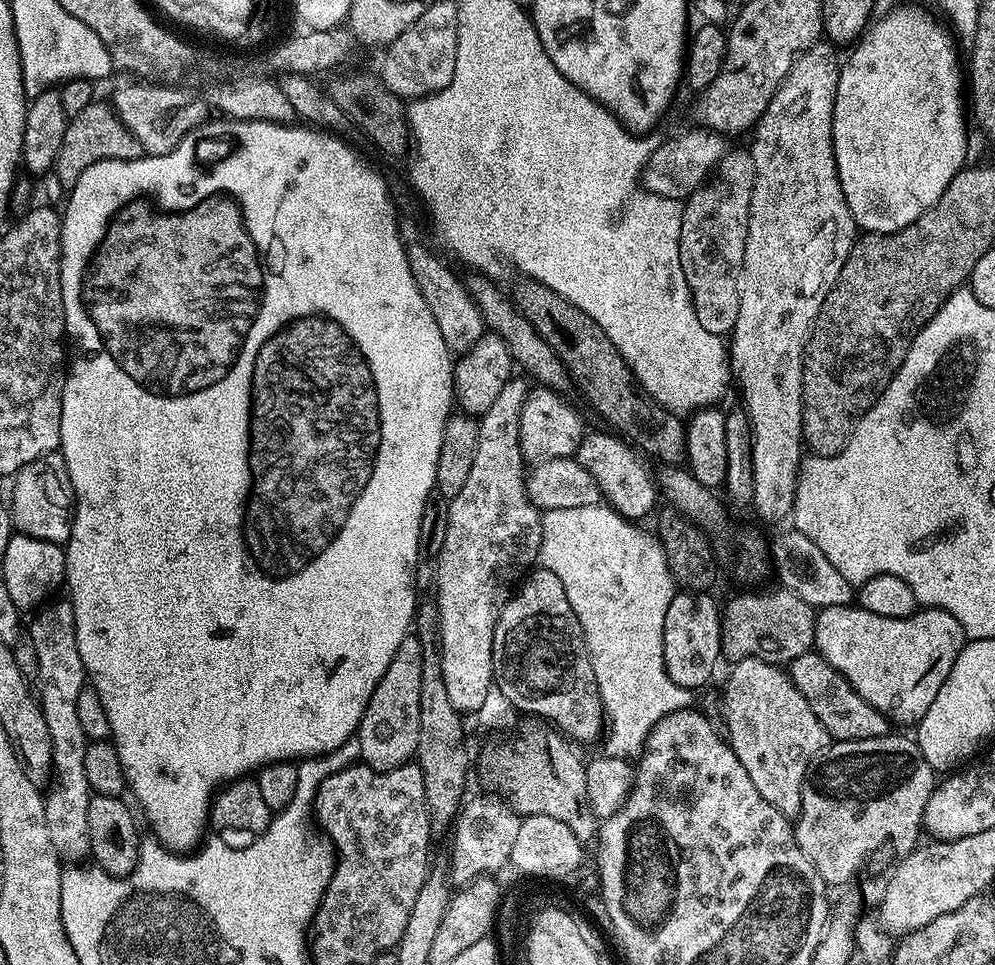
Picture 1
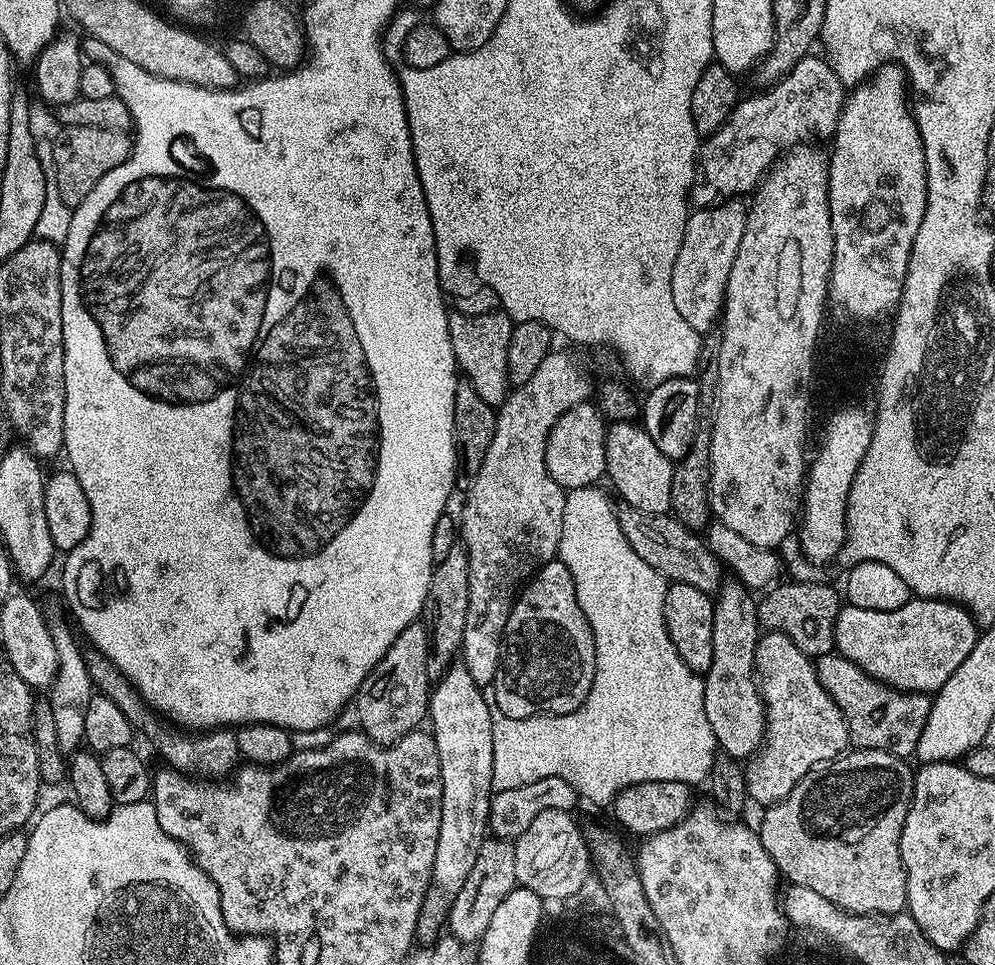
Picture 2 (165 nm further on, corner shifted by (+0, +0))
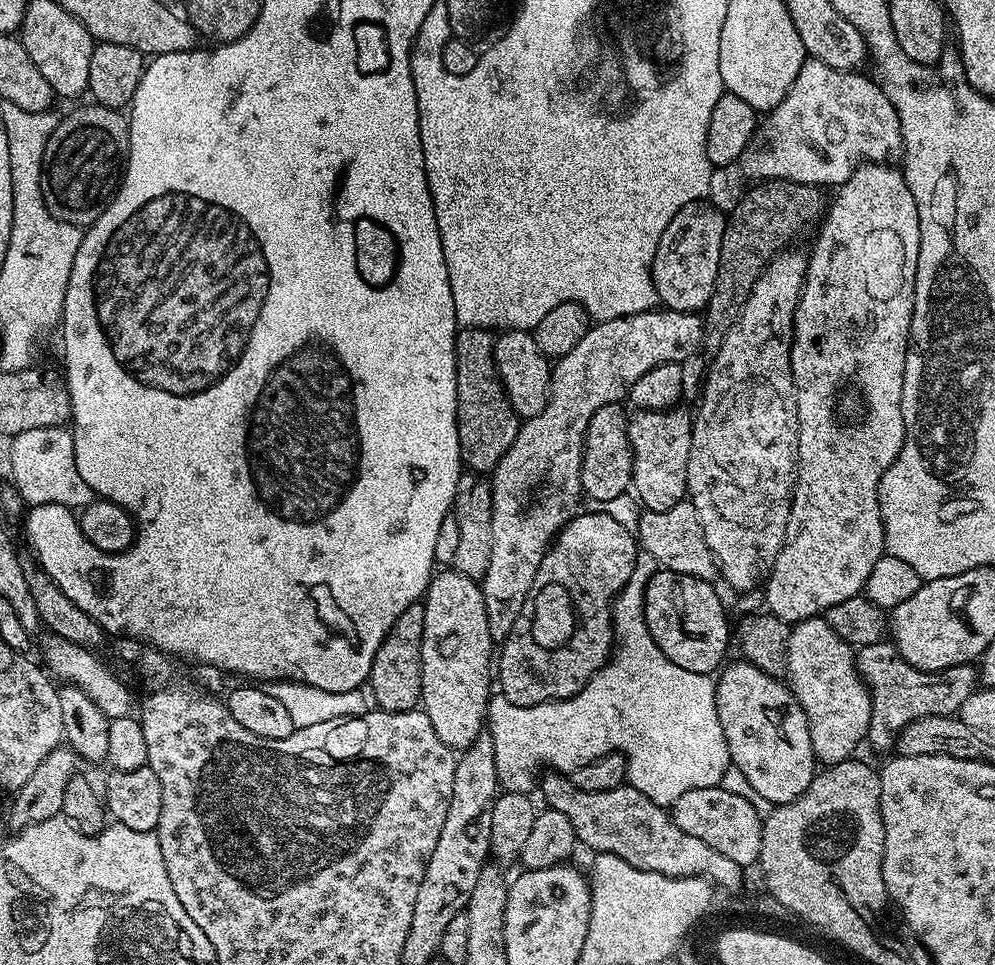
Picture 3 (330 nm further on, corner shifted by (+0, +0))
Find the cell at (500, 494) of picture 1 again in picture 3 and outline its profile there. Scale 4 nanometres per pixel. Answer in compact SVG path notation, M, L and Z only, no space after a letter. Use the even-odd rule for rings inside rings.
M639 312L593 323L586 338L551 365L552 381L542 414L521 423L510 450L490 474L494 546L482 587L493 641L503 642L513 635L516 619L524 616L524 603L533 595L542 558L560 529L581 511L580 467L590 418L602 406L620 404L634 382L654 366L683 365L691 352L701 351L703 342L704 321L695 312Z

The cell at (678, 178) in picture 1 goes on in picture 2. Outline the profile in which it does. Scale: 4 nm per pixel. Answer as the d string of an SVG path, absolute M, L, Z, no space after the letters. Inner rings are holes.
M816 54L803 56L792 72L785 74L771 88L757 93L757 96L745 95L733 108L727 122L701 143L698 153L698 179L693 183L690 193L691 203L696 208L712 208L726 200L747 197L759 188L760 181L771 172L773 164L785 152L797 147L801 142L811 141L811 136L835 136L836 123L846 99L844 83L838 78L838 74L834 74L828 61Z

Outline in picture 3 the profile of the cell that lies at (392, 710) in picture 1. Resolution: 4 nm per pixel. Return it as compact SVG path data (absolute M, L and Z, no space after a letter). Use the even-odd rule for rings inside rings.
M417 602L406 606L402 614L390 626L384 640L378 646L372 663L371 699L382 712L410 712L420 704L422 690L422 626L424 625L424 606Z

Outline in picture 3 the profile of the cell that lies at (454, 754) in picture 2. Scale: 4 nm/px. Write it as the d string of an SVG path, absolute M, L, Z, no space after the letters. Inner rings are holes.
M440 570L428 583L422 603L420 704L438 738L450 749L463 750L485 731L488 701L494 688L494 641L486 622L484 590L477 581L466 578L461 572Z

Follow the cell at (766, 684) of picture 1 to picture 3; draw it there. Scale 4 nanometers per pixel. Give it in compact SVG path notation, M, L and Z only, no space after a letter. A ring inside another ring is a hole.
M823 615L812 616L809 620L800 620L791 625L788 634L788 649L784 655L786 683L793 696L800 701L802 710L810 726L810 742L814 746L814 754L821 765L841 764L849 759L852 752L861 743L865 743L872 713L872 695L856 671L856 654L853 645L846 643L828 624Z

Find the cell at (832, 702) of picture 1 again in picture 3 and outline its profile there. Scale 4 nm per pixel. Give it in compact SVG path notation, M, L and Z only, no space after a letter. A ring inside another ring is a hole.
M891 642L862 644L855 649L855 654L856 671L860 673L861 680L868 688L868 693L872 695L872 713L866 740L869 745L872 743L880 752L886 751L887 748L895 749L900 738L900 731L918 718L957 715L960 707L966 702L966 698L970 698L970 694L978 688L978 672L972 664L959 664L941 672L923 672L910 666L910 662L902 658L902 654Z

